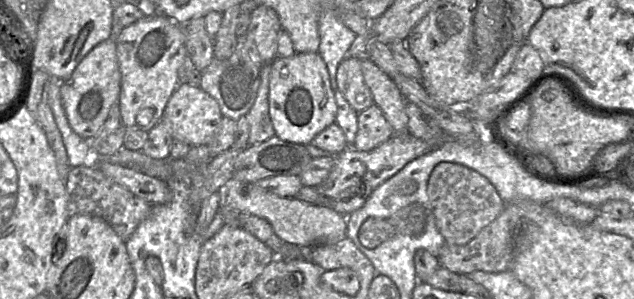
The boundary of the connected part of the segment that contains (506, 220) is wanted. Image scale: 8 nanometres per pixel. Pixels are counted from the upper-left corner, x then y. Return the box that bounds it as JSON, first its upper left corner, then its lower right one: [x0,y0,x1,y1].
[437,203,521,275]

